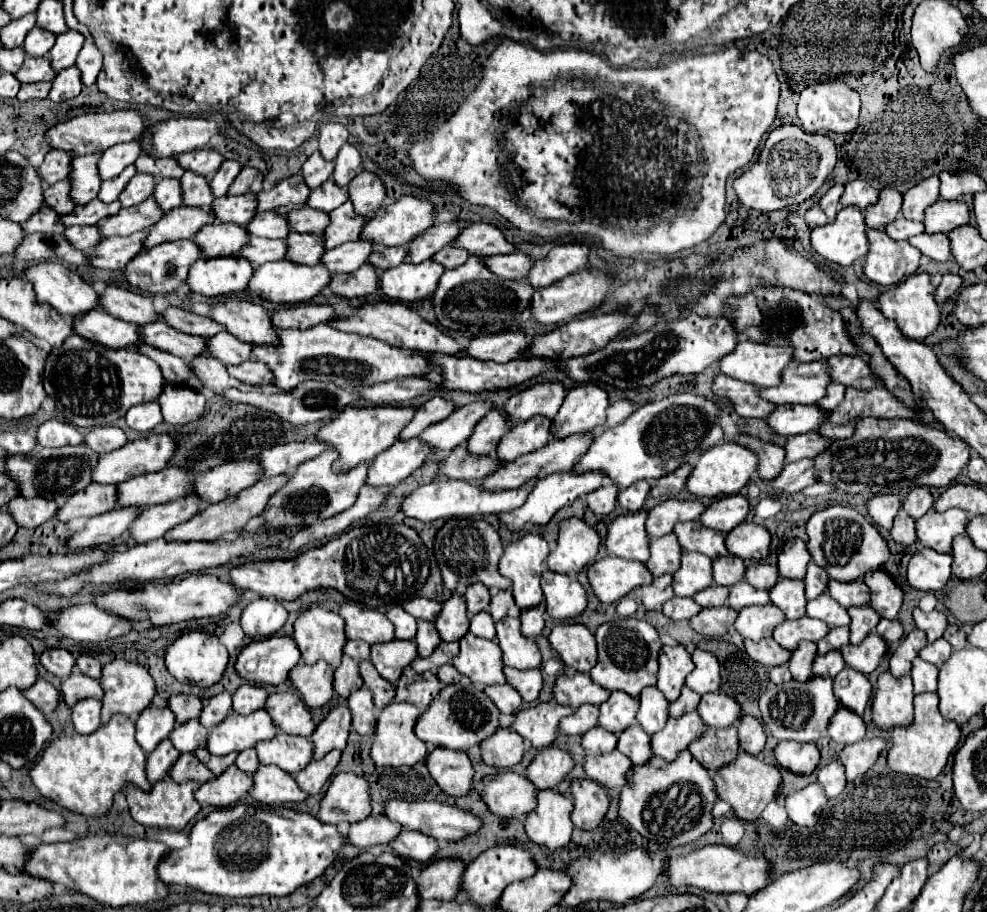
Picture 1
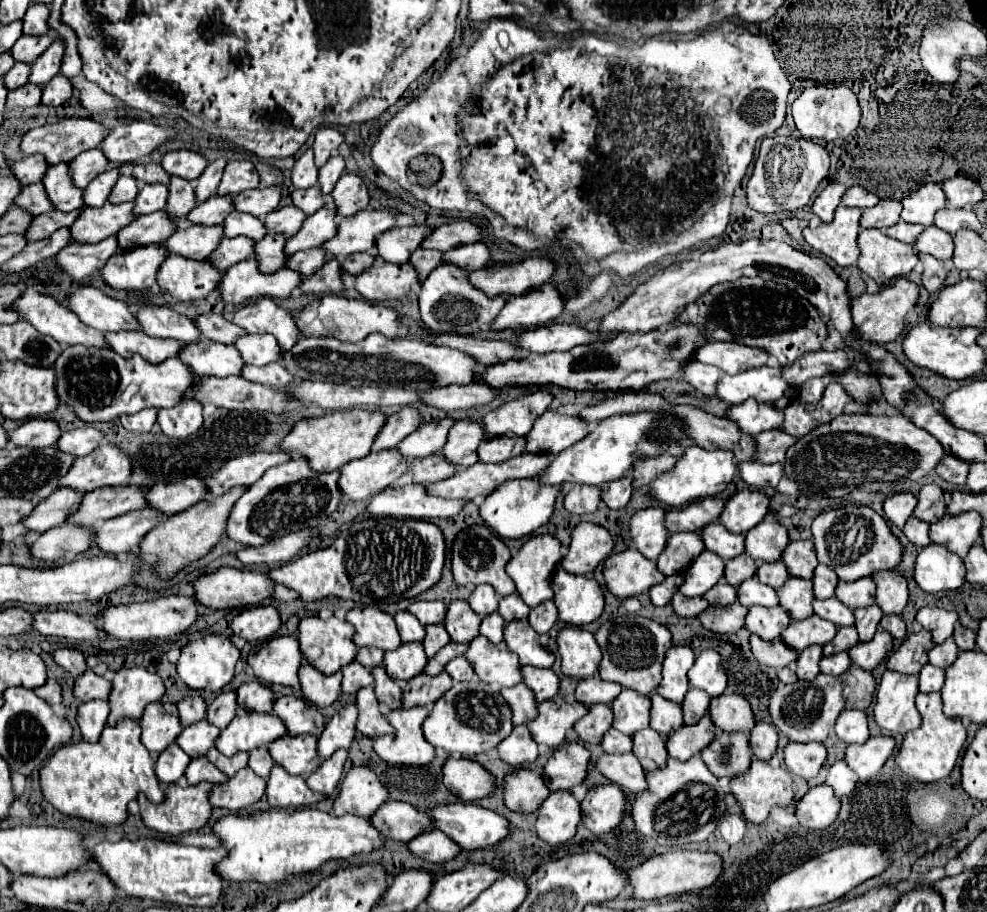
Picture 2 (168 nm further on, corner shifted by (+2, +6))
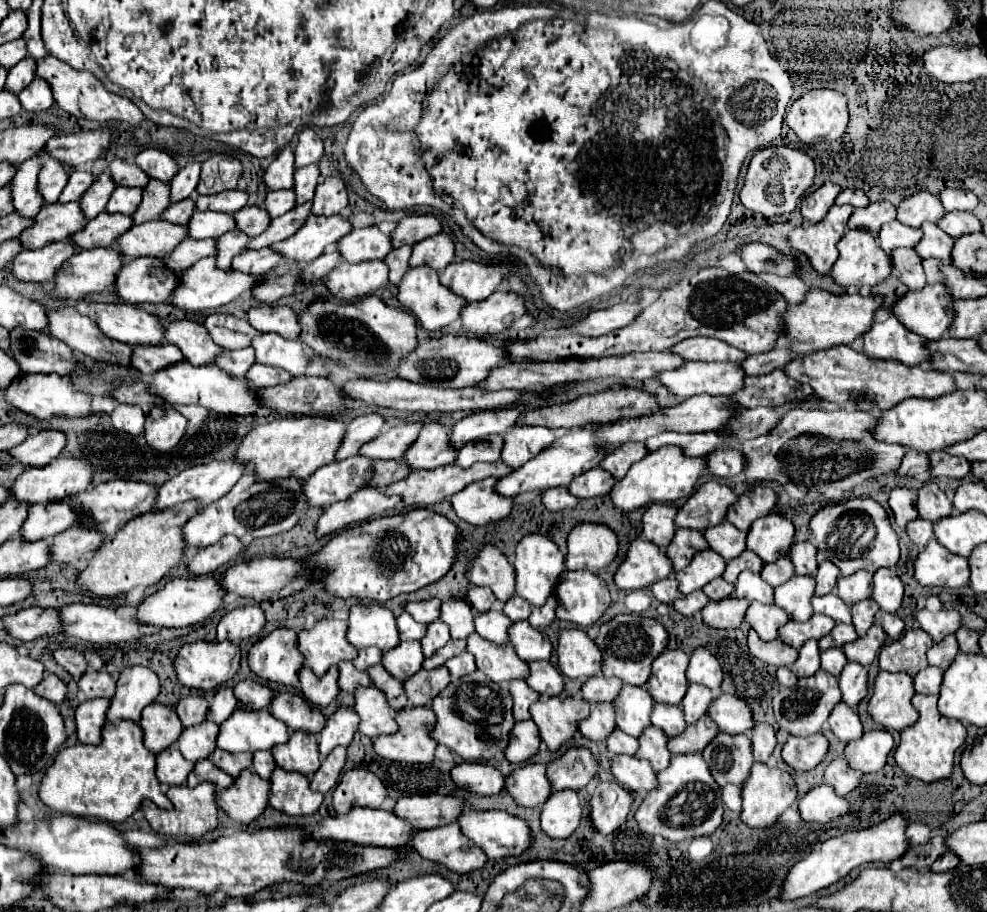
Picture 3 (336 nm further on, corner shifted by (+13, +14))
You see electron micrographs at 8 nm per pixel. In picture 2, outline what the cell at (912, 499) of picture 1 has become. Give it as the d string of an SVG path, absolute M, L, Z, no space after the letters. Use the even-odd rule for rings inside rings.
M925 484L917 494L917 506L913 510L913 516L931 524L947 512L945 506L947 502L945 502L943 490L937 484Z

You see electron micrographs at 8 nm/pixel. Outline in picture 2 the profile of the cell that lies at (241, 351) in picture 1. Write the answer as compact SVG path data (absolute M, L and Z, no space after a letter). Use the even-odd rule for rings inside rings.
M243 334L237 338L235 348L239 350L245 364L253 366L265 366L269 362L281 360L281 348L277 340L269 334Z

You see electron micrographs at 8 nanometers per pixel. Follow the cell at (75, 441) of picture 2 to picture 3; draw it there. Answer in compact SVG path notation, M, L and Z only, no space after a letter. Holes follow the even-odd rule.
M42 430L30 434L22 444L10 450L10 456L26 468L42 468L50 460L58 458L66 446L66 436L54 430Z

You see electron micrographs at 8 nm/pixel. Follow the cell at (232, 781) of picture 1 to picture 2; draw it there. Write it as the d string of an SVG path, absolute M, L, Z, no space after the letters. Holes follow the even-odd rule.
M243 768L223 784L215 784L209 792L209 802L227 810L241 810L255 804L265 794L267 780L253 770Z

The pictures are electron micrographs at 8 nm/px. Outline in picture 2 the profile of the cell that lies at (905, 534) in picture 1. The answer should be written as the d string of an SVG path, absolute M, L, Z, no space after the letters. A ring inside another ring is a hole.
M915 516L909 518L909 522L905 522L903 526L903 534L917 546L927 546L927 524L917 520Z

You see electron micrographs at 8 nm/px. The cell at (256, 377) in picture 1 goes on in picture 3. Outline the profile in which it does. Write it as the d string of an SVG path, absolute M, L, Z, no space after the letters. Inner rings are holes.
M254 364L250 368L250 372L246 374L246 378L256 386L256 388L270 388L270 386L278 386L278 384L286 384L290 382L290 374L282 368L272 368L272 366L264 366L264 364Z

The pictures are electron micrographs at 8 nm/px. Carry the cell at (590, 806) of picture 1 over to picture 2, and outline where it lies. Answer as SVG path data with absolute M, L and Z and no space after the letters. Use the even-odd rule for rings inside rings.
M601 784L589 788L585 800L581 802L583 826L593 834L605 834L613 830L623 816L625 794L615 784Z

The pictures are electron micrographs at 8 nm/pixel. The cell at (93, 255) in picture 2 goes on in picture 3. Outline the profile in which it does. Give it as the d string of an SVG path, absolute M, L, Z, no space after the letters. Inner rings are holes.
M72 242L46 244L38 250L22 250L10 262L12 274L20 282L48 282L54 280L58 266L76 252Z

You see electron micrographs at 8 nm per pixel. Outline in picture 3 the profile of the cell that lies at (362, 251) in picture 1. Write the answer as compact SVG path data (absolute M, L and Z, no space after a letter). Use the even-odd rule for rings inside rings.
M270 248L246 250L246 252L238 254L238 258L234 258L234 262L230 264L230 270L238 270L238 272L244 272L244 274L250 274L252 278L260 278L270 268L280 264L282 260L284 258L280 254L276 254L276 252L272 252Z

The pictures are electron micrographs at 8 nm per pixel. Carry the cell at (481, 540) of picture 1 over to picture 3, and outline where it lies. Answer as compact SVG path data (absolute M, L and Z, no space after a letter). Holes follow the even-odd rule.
M486 544L472 560L472 570L468 572L468 580L474 586L488 586L494 596L502 602L514 594L514 566L506 560L506 556L496 548Z

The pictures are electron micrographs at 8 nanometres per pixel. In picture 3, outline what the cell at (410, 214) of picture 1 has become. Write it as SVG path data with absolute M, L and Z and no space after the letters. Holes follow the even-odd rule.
M308 216L304 226L284 242L276 242L270 246L276 254L282 254L284 260L294 262L310 262L316 260L326 244L336 244L342 236L352 230L350 222L342 216Z

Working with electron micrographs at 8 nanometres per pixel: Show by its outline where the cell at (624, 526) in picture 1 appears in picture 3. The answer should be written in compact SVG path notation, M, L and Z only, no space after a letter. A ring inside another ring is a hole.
M654 504L644 512L642 518L642 536L650 542L654 542L656 546L660 546L660 550L666 550L666 546L672 542L674 532L678 530L678 526L674 524L674 516L676 516L678 508L670 506L670 504Z

